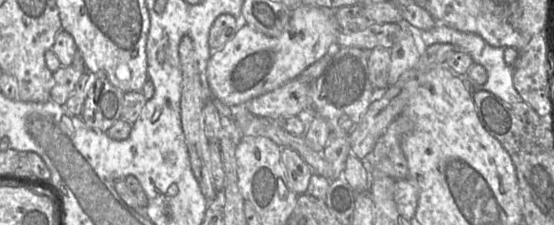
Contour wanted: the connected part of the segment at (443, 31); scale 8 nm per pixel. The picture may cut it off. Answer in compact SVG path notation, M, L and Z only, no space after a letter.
M436 25L430 31L422 31L421 39L426 47L436 43L450 43L455 45L459 48L460 52L469 54L472 57L473 63L485 67L488 78L484 85L473 85L469 81L467 82L472 92L480 90L489 91L511 105L522 101L513 85L513 66L506 64L504 60L505 48L491 46L477 34L461 32L445 25Z

